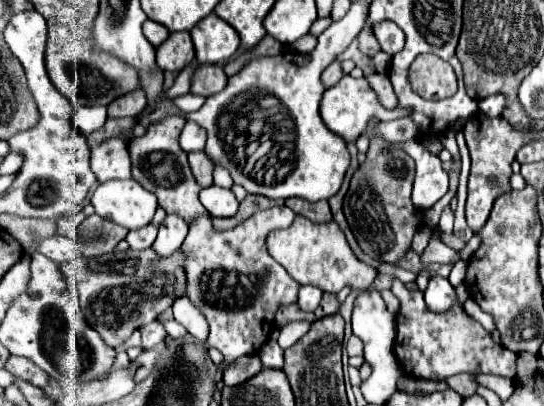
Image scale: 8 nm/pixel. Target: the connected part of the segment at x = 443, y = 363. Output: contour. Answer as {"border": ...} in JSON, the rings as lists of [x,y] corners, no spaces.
{"border":[[[393,278],[391,292],[399,298],[401,308],[397,314],[397,338],[395,338],[395,356],[401,362],[405,372],[413,374],[415,378],[425,380],[445,380],[447,376],[471,372],[471,374],[497,374],[497,376],[515,376],[515,352],[509,352],[501,344],[497,344],[491,334],[475,322],[471,316],[465,314],[463,302],[469,298],[467,288],[461,284],[457,286],[459,304],[447,314],[433,314],[423,300],[423,294],[411,292],[405,284]]]}

